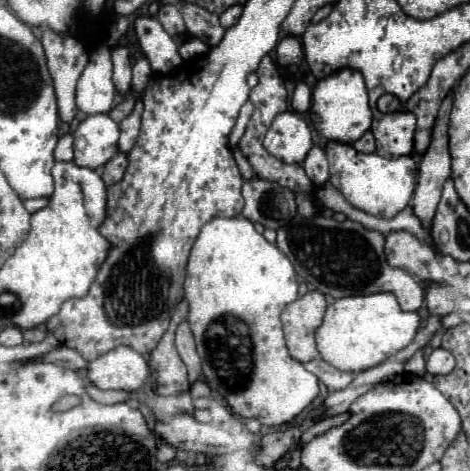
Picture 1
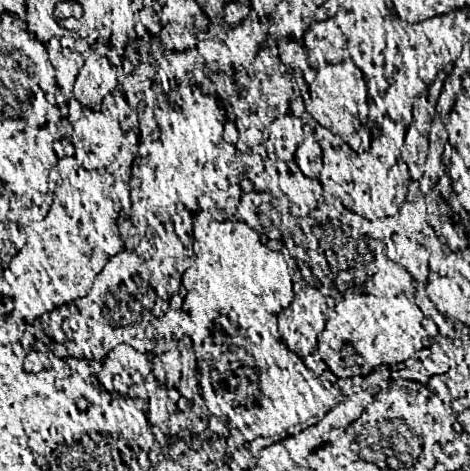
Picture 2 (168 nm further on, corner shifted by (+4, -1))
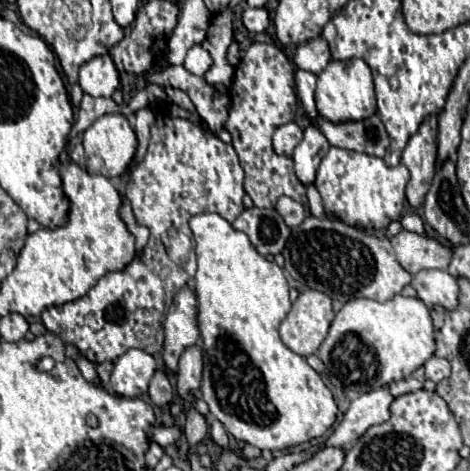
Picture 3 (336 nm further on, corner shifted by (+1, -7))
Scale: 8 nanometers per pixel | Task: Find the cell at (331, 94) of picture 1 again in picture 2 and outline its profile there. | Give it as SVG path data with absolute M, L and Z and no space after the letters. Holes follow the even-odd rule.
M333 63L317 71L309 83L309 115L313 121L341 139L351 137L367 123L367 83L361 69L353 63Z

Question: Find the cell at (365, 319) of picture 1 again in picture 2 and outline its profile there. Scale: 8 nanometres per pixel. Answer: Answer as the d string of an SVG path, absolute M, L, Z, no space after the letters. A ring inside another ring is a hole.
M357 293L337 299L335 307L327 313L325 331L317 343L317 355L327 365L329 373L347 377L365 377L379 365L403 363L423 347L423 313L407 295L377 297Z

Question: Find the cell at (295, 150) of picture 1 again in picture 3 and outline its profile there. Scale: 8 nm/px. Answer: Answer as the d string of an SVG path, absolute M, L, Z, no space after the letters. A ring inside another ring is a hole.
M286 123L282 127L276 129L274 133L274 151L278 155L292 155L294 147L300 143L302 139L302 129L296 123Z

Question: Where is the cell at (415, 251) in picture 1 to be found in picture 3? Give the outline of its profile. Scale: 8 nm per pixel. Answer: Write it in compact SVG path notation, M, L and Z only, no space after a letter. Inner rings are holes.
M402 229L394 239L398 263L412 275L422 269L448 269L452 261L452 247L430 235L420 235Z

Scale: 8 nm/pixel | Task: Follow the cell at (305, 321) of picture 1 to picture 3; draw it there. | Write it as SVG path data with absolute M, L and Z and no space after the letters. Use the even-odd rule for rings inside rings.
M306 289L292 303L292 311L280 325L280 337L294 353L308 357L318 351L334 319L332 299L320 291Z

